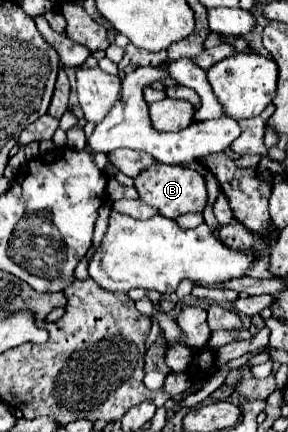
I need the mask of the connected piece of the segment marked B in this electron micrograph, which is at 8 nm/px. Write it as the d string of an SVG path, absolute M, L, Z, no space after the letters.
M156 164L144 170L136 180L134 188L140 194L140 200L158 210L160 216L176 220L188 212L200 212L206 206L206 186L204 178L197 171L179 165Z

